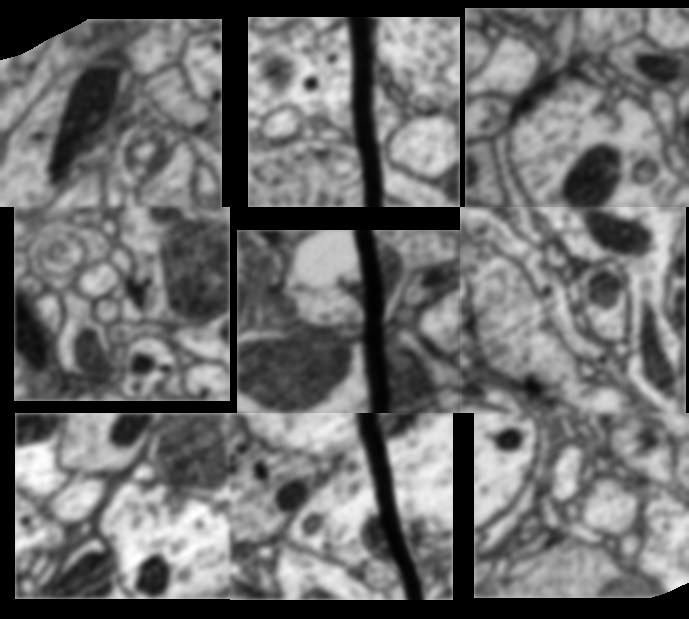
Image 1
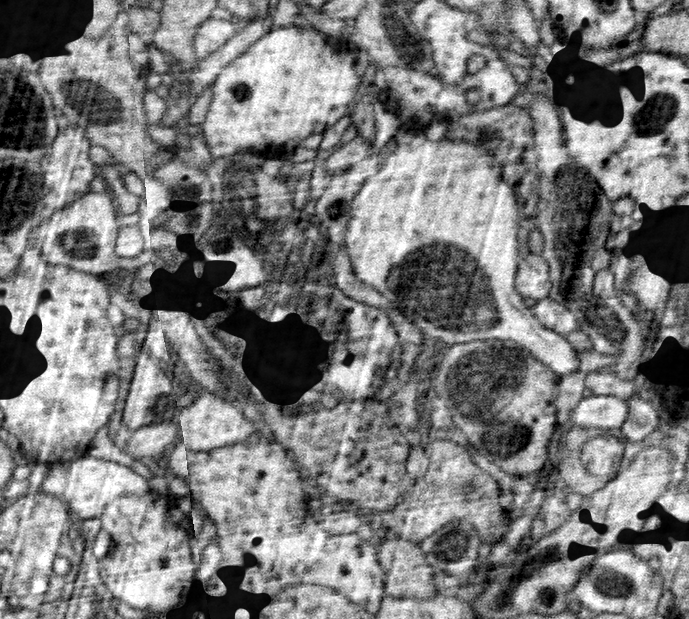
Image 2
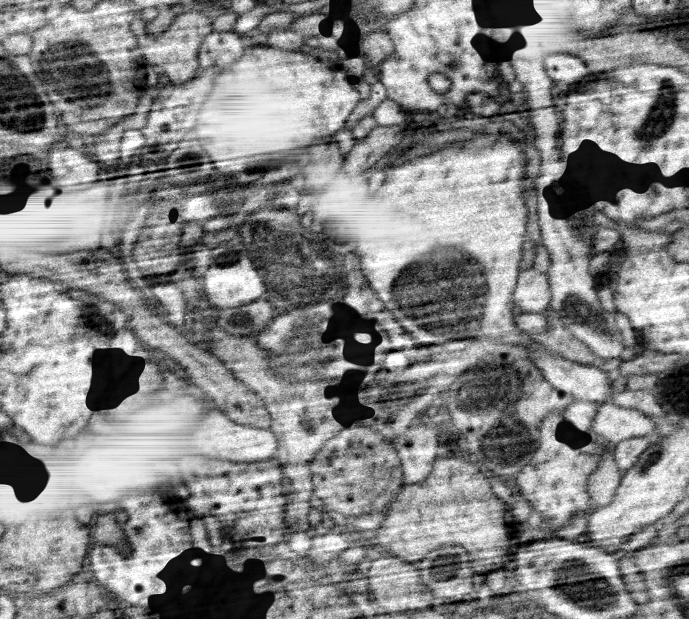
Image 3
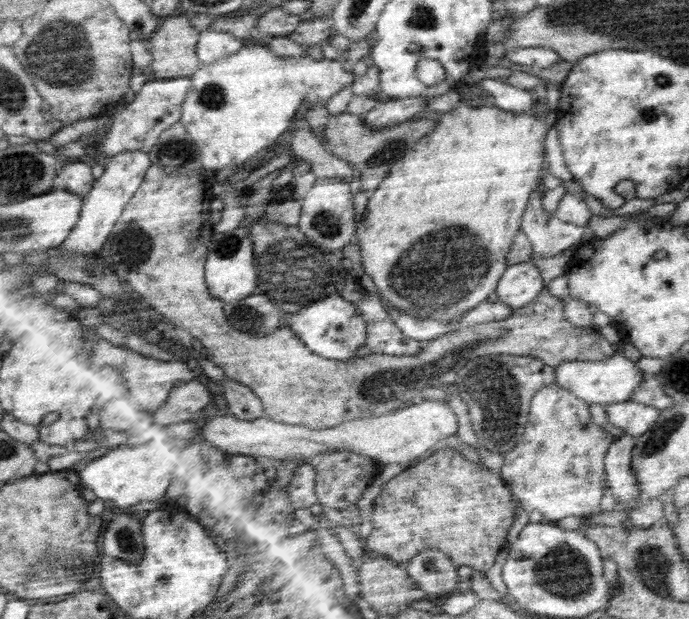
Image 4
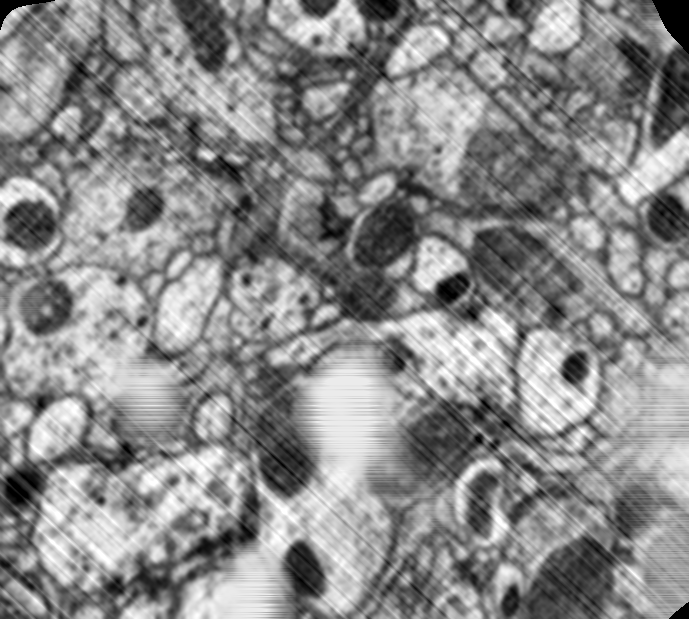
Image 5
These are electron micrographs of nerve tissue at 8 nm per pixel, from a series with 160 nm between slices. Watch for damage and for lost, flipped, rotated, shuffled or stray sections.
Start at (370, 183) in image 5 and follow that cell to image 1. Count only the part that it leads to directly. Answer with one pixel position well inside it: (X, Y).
(482, 118)

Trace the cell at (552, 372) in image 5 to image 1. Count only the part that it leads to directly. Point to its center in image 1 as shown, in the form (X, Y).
(434, 476)

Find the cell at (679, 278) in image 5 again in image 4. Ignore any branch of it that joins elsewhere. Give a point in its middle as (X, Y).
(1, 92)

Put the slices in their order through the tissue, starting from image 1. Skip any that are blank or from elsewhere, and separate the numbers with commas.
1, 2, 3, 4, 5

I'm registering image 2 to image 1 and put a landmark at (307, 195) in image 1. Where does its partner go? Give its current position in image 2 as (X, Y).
(360, 441)

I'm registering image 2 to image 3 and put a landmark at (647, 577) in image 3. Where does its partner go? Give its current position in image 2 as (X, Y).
(646, 562)

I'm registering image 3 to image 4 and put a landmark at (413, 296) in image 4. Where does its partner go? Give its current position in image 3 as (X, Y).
(420, 303)

